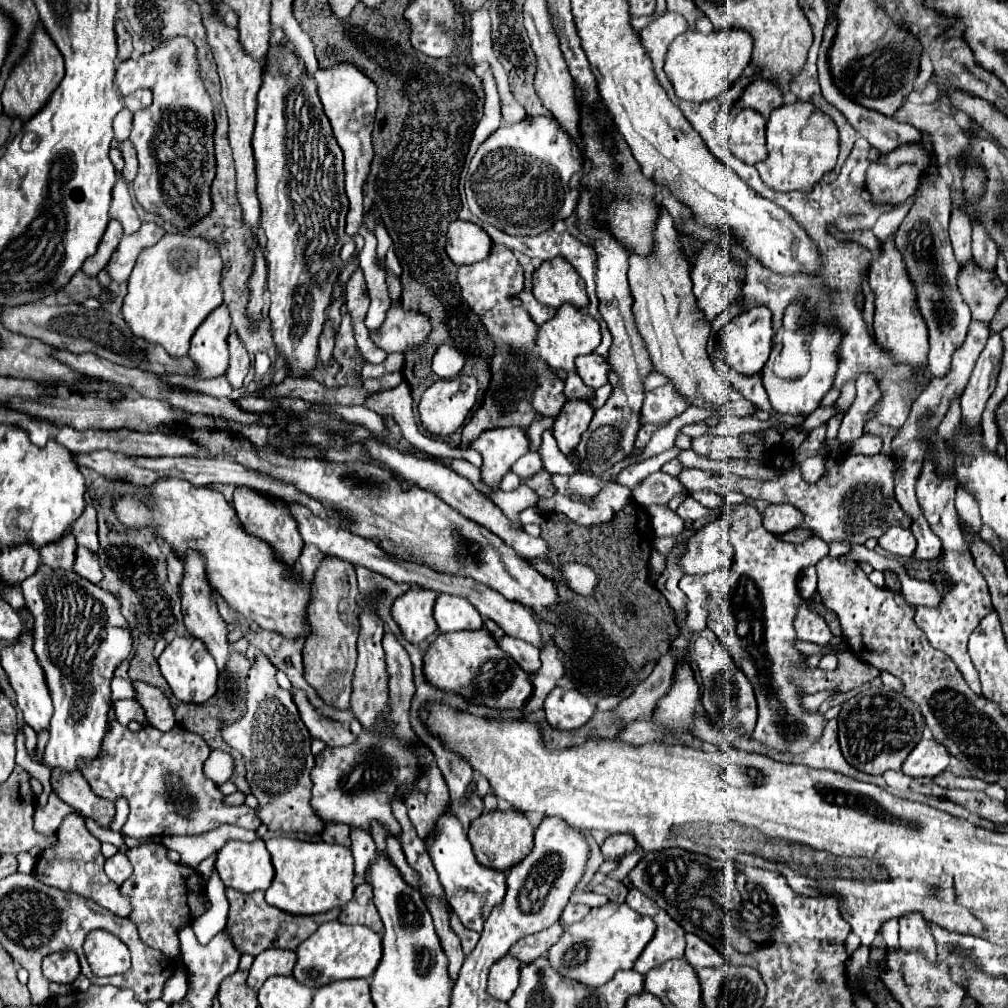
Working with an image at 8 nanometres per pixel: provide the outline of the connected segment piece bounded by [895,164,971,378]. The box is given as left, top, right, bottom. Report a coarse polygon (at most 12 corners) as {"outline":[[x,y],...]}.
{"outline":[[931,164],[895,232],[945,378],[971,314],[957,294],[951,190]]}

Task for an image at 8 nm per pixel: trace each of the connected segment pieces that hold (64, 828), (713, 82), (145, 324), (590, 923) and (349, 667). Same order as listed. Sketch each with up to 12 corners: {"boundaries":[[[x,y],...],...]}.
{"boundaries":[[[69,814],[33,876],[119,918],[129,896],[103,872],[101,842]],[[741,28],[677,36],[665,58],[675,94],[717,98],[751,62]],[[167,232],[129,278],[133,334],[185,356],[223,304],[211,240]],[[609,902],[571,924],[551,966],[585,986],[631,970],[655,922]],[[325,558],[309,606],[305,680],[351,708],[357,580]]]}

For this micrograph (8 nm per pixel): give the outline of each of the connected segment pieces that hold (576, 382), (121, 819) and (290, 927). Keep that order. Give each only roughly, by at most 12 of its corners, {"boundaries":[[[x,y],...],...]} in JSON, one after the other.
{"boundaries":[[[577,374],[565,380],[565,396],[591,398],[593,388],[587,388]],[[123,798],[115,802],[115,818],[109,830],[119,832],[127,820],[129,806]],[[227,888],[227,930],[237,950],[297,950],[339,908],[287,914],[263,890]]]}

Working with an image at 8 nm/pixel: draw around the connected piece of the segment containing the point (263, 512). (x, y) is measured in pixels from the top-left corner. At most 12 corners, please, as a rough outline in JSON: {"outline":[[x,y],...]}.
{"outline":[[237,486],[243,528],[293,566],[305,544],[283,500]]}

